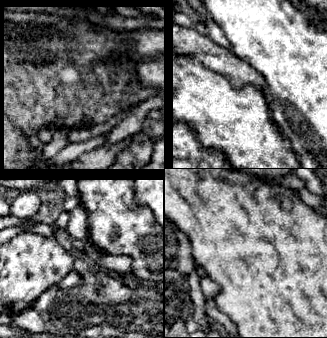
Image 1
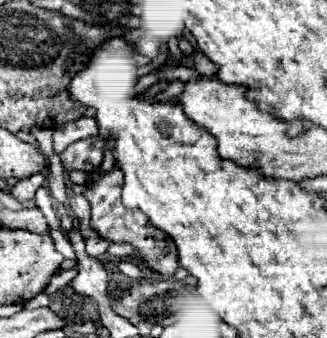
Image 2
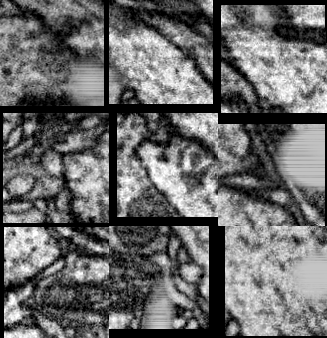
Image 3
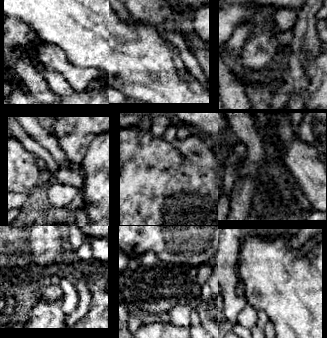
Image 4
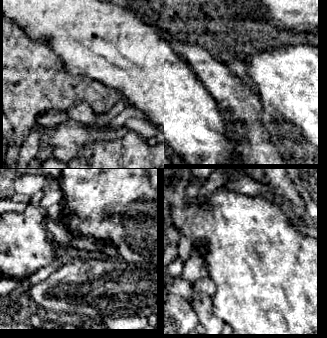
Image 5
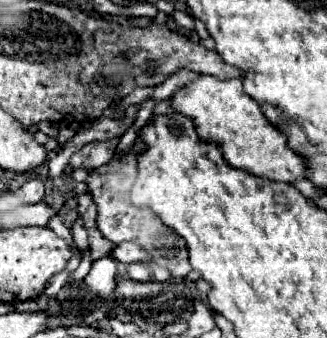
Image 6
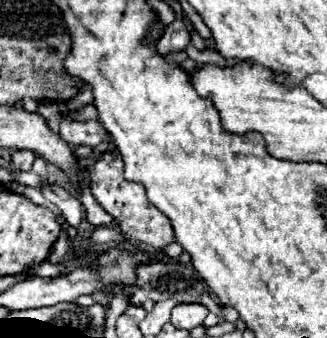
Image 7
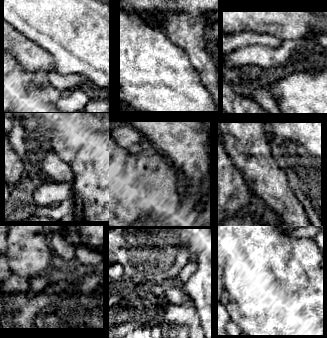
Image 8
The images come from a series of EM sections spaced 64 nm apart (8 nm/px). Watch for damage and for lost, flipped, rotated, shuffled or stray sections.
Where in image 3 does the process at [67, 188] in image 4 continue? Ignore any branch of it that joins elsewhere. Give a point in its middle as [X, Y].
[20, 186]

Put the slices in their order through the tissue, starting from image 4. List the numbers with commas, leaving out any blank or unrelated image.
4, 8, 5, 3, 1, 6, 2, 7

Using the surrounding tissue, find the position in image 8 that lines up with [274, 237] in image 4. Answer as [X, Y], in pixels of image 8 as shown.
[248, 243]

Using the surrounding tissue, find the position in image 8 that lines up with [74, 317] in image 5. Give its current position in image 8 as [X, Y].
[79, 321]

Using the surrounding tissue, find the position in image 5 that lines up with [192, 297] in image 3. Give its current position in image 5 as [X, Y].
[202, 310]

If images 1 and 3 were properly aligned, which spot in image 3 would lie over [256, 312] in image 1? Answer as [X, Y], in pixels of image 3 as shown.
[251, 303]

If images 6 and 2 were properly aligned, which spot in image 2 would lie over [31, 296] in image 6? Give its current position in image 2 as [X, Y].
[24, 299]

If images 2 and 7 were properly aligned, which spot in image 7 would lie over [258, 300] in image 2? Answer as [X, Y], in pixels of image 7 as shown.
[252, 280]

